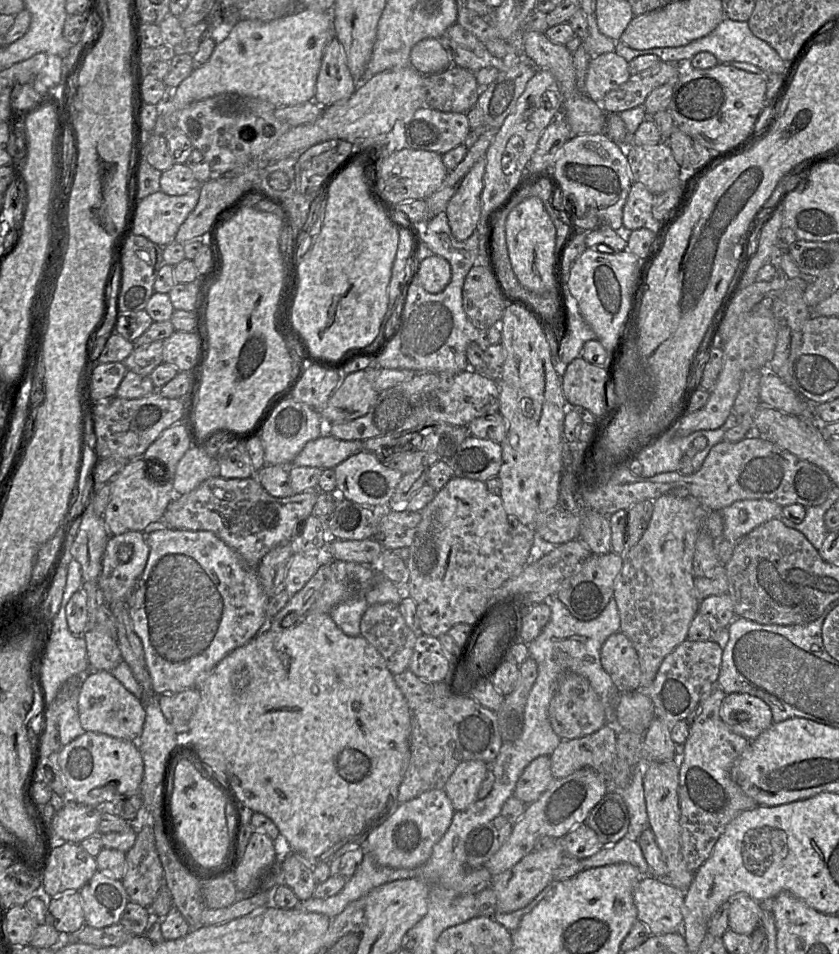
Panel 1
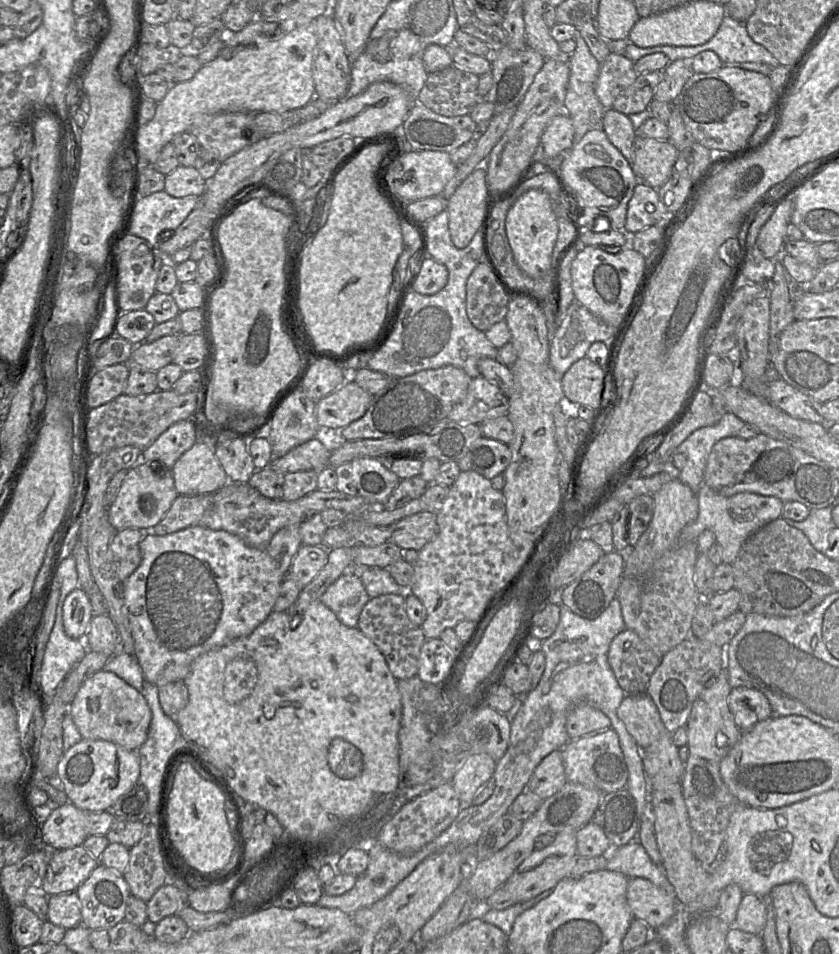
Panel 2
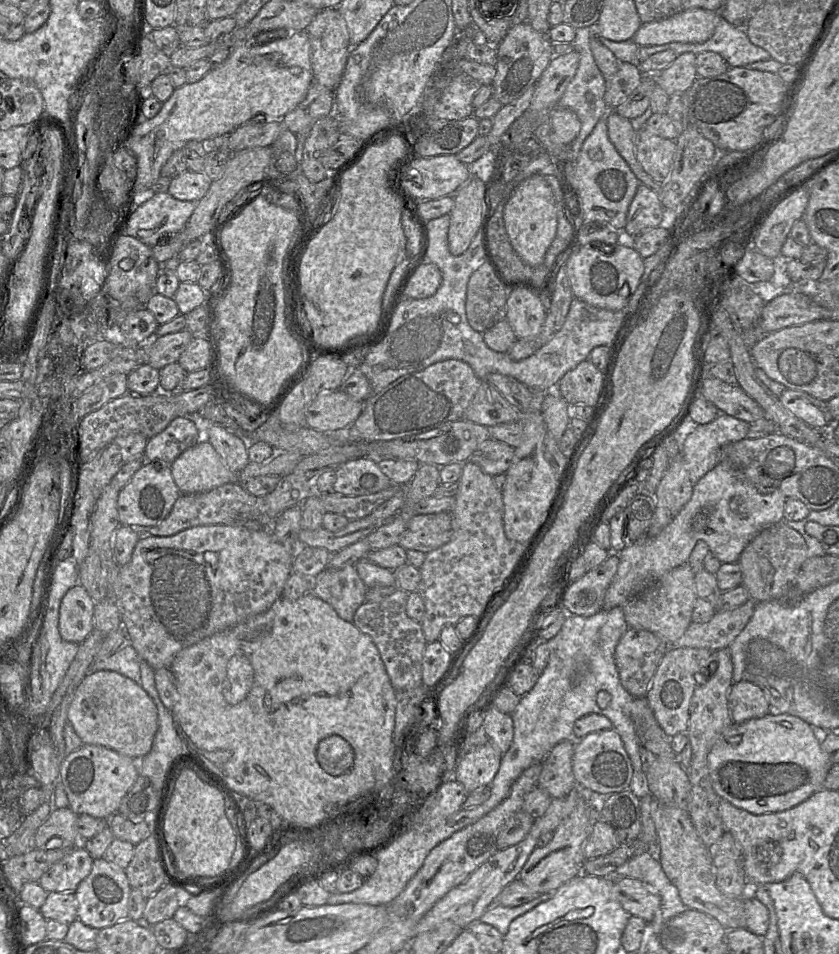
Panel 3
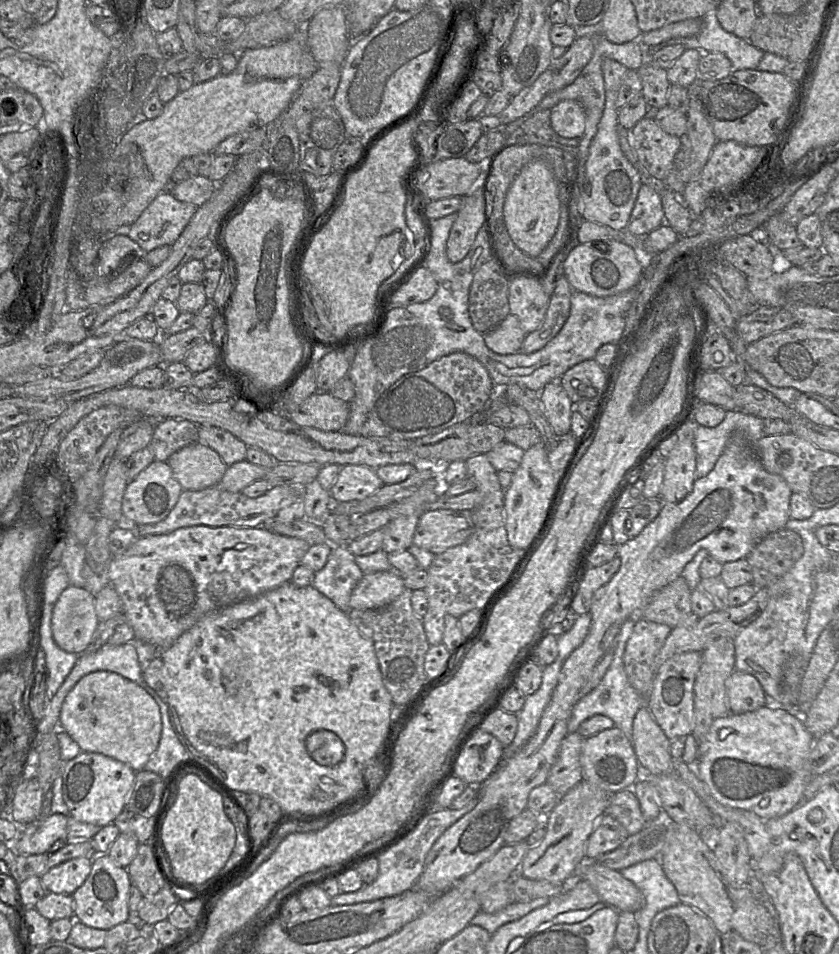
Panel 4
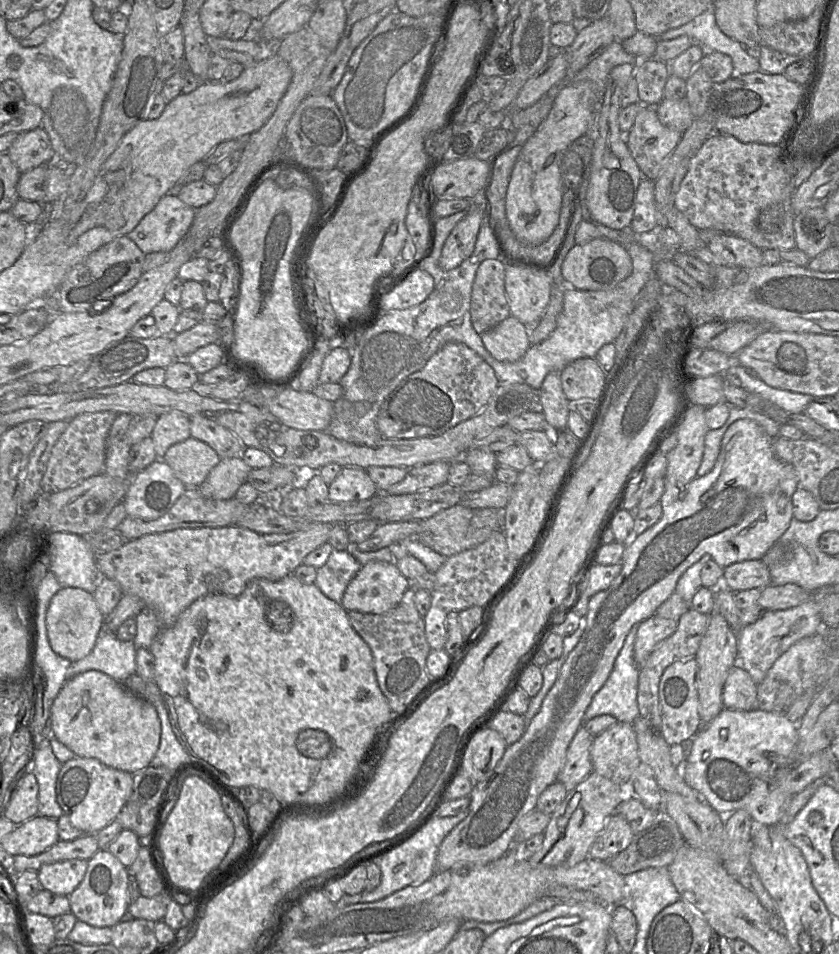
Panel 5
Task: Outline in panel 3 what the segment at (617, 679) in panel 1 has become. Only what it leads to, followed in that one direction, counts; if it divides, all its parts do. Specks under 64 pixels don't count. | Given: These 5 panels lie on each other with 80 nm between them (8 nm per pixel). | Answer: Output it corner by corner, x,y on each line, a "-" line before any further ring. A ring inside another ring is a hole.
629,628
619,640
614,661
620,682
633,697
645,697
652,678
671,646
658,635

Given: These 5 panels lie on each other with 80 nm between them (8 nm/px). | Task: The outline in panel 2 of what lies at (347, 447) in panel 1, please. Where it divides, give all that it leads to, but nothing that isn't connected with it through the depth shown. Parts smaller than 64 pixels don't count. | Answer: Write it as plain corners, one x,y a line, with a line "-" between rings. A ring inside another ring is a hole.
313,438
290,450
280,458
273,458
269,463
274,471
283,474
314,470
319,473
329,464
331,450
320,440

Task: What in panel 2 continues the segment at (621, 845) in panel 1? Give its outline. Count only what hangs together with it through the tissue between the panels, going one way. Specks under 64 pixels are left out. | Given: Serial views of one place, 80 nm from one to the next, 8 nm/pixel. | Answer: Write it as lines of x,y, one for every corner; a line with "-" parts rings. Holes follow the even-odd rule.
637,840
620,847
612,847
608,854
602,856
607,858
605,869
620,872
628,878
645,878
669,894
674,894
661,866
653,863

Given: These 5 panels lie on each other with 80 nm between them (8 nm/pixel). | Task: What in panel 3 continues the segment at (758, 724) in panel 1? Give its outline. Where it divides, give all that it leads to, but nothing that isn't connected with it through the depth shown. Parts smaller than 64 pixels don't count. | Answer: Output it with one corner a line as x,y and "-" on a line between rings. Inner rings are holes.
749,681
732,684
728,693
728,703
731,718
737,724
761,718
770,713
770,704
764,692

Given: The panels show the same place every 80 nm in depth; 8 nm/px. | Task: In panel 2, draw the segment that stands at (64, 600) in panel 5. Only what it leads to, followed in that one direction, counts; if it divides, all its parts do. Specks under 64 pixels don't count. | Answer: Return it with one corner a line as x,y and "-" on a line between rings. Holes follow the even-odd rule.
77,587
66,597
63,604
63,627
70,638
83,639
93,618
92,606
87,593

